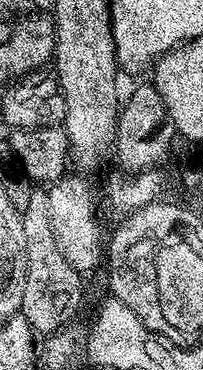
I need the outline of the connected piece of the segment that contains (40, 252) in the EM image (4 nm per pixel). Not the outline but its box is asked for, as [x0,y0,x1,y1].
[20,189,84,333]

